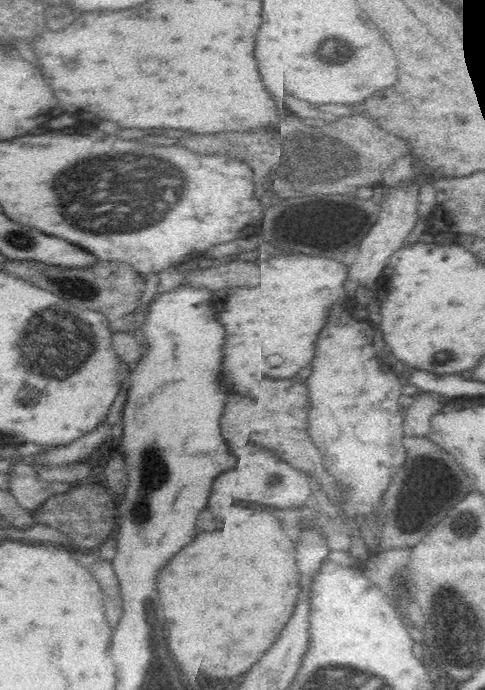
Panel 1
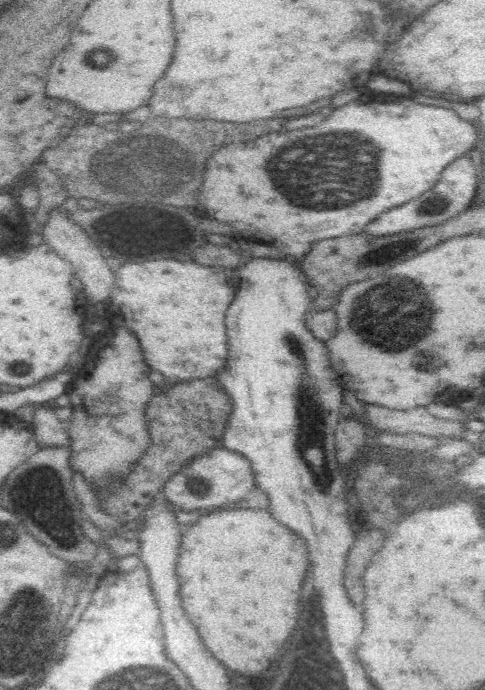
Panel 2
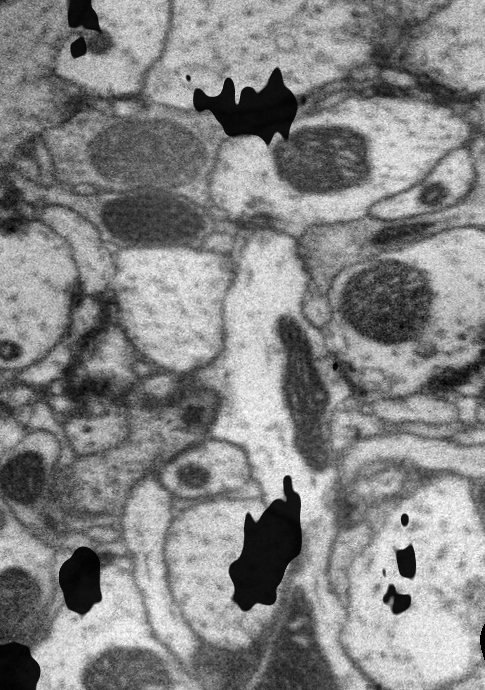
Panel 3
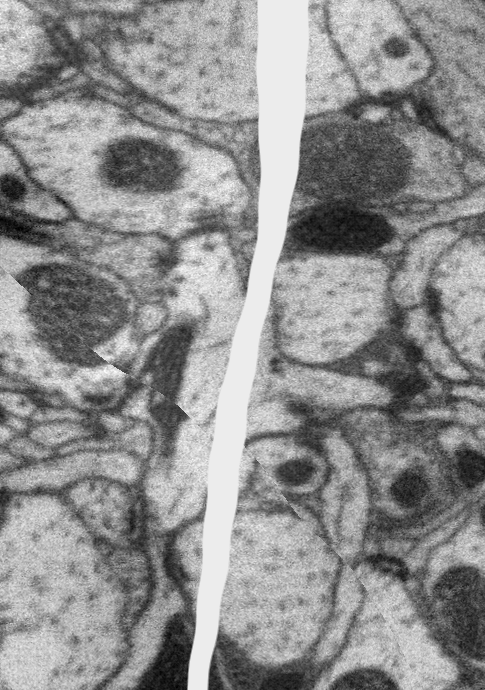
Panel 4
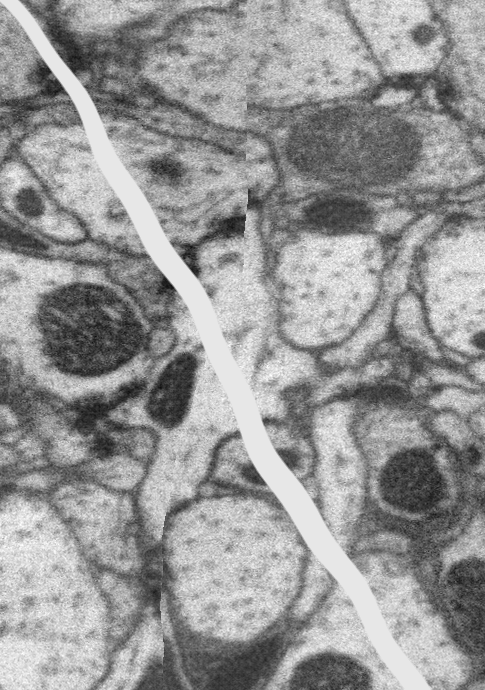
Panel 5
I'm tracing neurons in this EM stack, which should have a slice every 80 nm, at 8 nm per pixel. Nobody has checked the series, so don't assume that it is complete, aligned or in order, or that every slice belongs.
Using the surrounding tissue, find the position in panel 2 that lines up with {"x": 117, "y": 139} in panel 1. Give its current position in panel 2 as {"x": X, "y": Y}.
{"x": 327, "y": 115}

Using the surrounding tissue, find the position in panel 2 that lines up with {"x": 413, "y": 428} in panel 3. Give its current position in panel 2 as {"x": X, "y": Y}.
{"x": 411, "y": 440}

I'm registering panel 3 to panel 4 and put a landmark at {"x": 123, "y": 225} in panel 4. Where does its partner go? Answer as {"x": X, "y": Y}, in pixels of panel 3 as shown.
{"x": 335, "y": 215}

